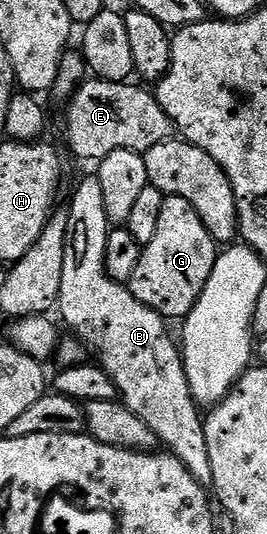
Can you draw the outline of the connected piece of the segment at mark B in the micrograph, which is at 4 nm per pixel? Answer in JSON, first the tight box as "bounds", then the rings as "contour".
{"bounds":[57,175,211,486],"contour":[[[98,175],[87,176],[75,188],[71,196],[71,208],[67,218],[67,249],[65,266],[61,270],[61,290],[57,307],[63,315],[62,323],[72,328],[74,335],[88,349],[95,351],[94,359],[103,373],[115,383],[118,399],[157,434],[160,445],[168,444],[170,455],[177,457],[197,478],[200,484],[207,486],[211,482],[209,466],[209,446],[205,442],[205,430],[201,419],[200,405],[195,403],[189,390],[189,378],[183,369],[180,345],[171,337],[168,321],[154,312],[149,306],[133,298],[130,287],[118,284],[107,272],[107,233],[109,225],[105,214],[105,197],[101,194],[101,182]]]}

